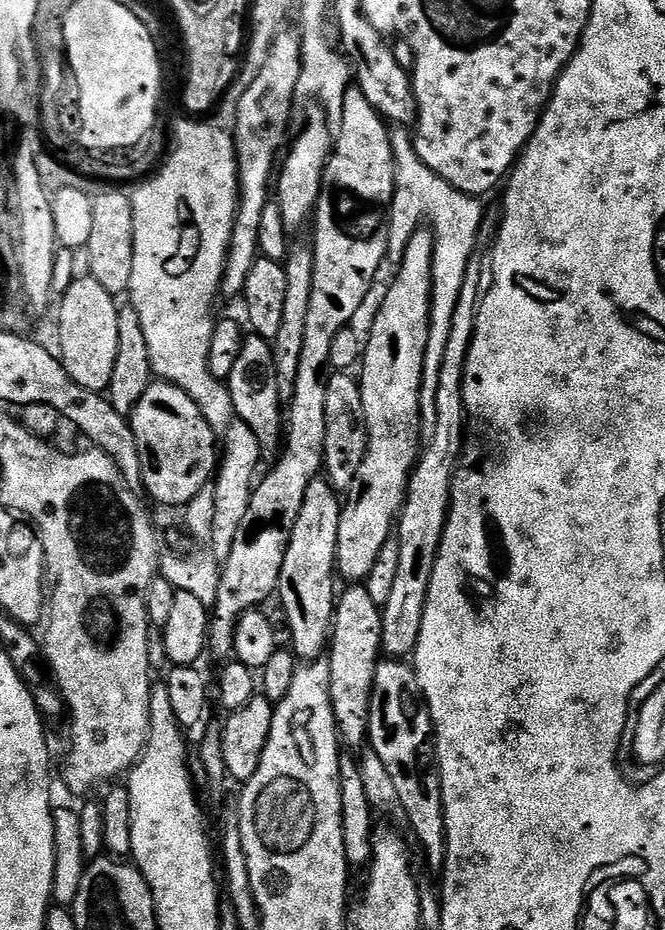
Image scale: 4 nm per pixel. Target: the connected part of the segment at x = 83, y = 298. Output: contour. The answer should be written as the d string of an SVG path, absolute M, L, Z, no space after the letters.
M91 278L73 279L72 285L62 296L62 363L68 377L87 390L103 393L114 374L114 362L118 358L118 311L117 301L98 282Z

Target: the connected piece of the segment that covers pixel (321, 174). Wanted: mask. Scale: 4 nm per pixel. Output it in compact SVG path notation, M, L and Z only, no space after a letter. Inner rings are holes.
M324 110L310 113L308 125L301 130L300 137L297 140L295 137L291 141L292 153L288 157L286 157L287 155L283 157L282 167L278 172L278 183L274 188L274 196L280 205L282 218L289 229L296 230L296 228L302 227L307 220L309 223L321 203L320 191L323 193L326 188L326 169L334 147L334 132L333 129L332 132L328 129L328 121L330 121L330 116Z

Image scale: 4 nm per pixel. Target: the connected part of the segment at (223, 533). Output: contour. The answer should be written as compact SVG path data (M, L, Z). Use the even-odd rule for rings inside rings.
M239 418L228 425L224 435L222 438L222 461L219 463L212 488L215 502L210 538L213 539L213 557L218 560L228 559L236 539L241 533L240 524L247 521L249 502L256 480L254 474L258 468L260 451L262 451L262 445L257 435Z

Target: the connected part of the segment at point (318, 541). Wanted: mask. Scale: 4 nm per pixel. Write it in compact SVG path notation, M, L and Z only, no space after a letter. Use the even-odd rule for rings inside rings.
M317 478L308 487L307 500L302 508L300 522L294 532L294 539L288 546L284 559L284 576L292 583L292 592L296 595L296 604L300 607L300 616L290 621L294 633L291 647L295 655L304 662L316 662L321 659L324 647L329 647L334 632L334 617L338 603L338 557L340 555L340 527L346 511L340 505L340 496L324 481Z

